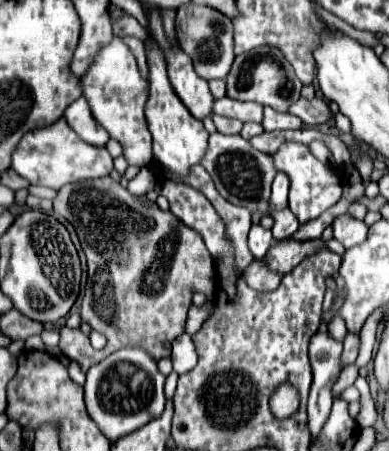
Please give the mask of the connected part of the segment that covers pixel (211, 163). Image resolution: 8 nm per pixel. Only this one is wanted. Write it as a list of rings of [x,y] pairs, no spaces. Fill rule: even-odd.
[[[223,133],[209,135],[209,147],[207,147],[205,157],[201,159],[201,165],[213,177],[213,183],[215,183],[221,197],[231,201],[233,205],[247,207],[251,213],[269,215],[273,219],[271,233],[275,239],[287,239],[299,229],[299,221],[297,221],[297,217],[293,217],[291,209],[283,209],[281,213],[273,213],[273,209],[269,205],[271,183],[277,173],[277,169],[273,169],[273,157],[253,149],[249,145],[249,141],[243,139],[241,135],[223,135]]]

